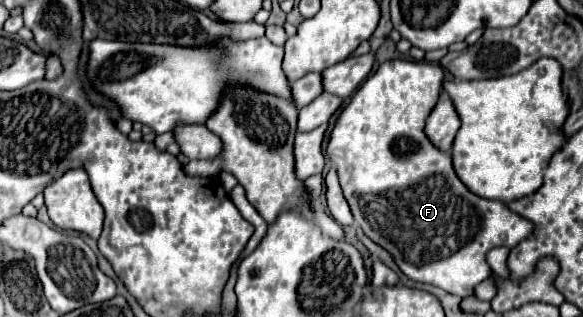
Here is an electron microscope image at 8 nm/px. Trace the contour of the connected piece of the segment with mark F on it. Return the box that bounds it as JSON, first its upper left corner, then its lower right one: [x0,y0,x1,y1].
[327,59,531,297]

